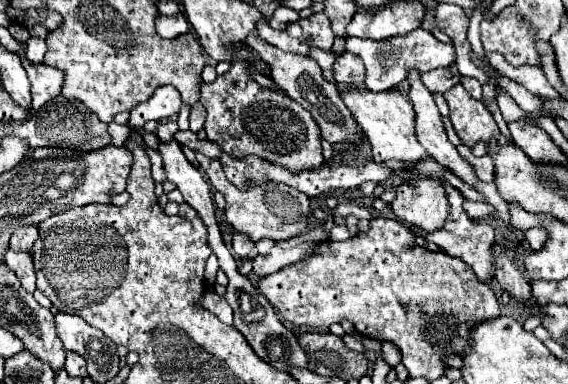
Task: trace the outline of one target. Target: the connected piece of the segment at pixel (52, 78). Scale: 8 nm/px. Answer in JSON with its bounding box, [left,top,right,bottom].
[18,51,64,111]

